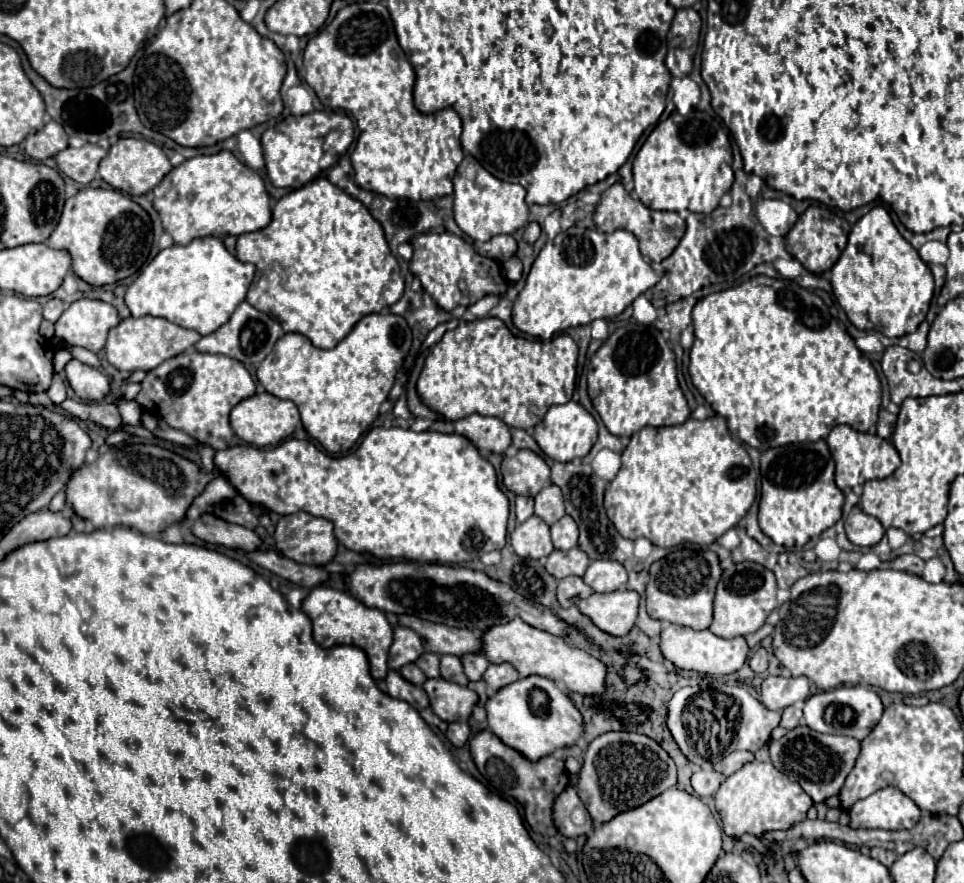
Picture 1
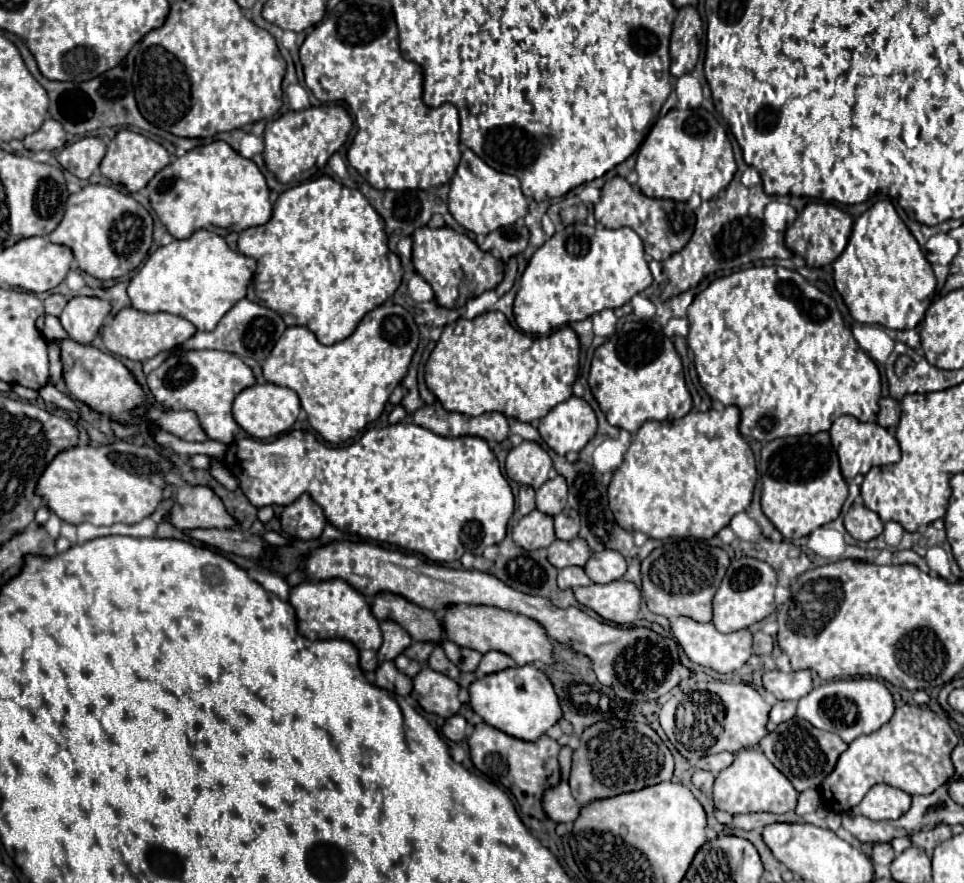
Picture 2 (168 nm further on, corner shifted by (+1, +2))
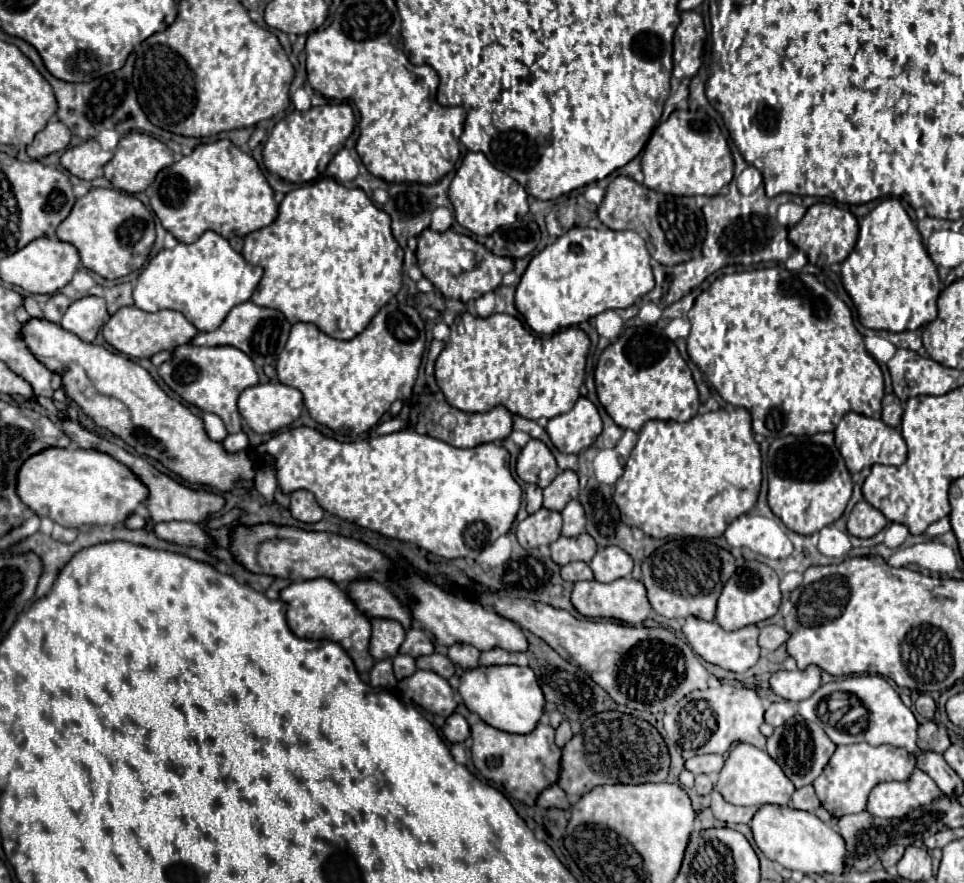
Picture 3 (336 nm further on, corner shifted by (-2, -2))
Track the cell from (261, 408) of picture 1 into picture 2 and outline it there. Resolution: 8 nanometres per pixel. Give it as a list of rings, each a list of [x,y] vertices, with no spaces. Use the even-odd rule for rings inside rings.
[[[253,384],[249,388],[245,388],[243,392],[237,394],[235,402],[233,402],[233,418],[235,422],[253,438],[259,440],[267,440],[267,438],[275,438],[283,432],[287,432],[297,416],[299,416],[299,398],[291,388],[281,388],[275,384]]]

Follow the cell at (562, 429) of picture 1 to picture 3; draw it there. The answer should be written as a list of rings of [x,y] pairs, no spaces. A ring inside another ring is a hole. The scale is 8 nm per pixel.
[[[580,396],[576,406],[556,418],[546,426],[552,444],[564,454],[578,454],[594,444],[602,432],[602,420],[596,406]]]

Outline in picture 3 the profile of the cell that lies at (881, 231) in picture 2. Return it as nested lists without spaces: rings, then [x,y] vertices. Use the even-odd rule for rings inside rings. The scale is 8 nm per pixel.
[[[898,198],[880,202],[862,220],[858,242],[842,262],[842,282],[866,328],[904,332],[918,330],[936,318],[936,298],[942,292],[942,282],[922,244],[920,232]]]

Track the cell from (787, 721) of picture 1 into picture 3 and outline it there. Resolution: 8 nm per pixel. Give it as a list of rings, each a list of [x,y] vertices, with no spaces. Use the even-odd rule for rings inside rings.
[[[780,700],[780,702],[772,702],[764,714],[764,720],[770,724],[770,726],[780,726],[784,724],[788,718],[794,716],[794,710],[790,706],[790,702],[786,700]]]

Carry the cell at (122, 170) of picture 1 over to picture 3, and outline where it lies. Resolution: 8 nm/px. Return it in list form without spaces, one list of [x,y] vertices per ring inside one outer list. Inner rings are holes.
[[[132,132],[132,134],[120,138],[112,160],[104,166],[104,178],[110,180],[114,188],[136,194],[136,192],[144,192],[154,182],[156,174],[162,168],[170,166],[172,162],[174,162],[172,150],[166,144],[162,144],[154,136],[148,136],[148,134],[142,134],[142,132]]]

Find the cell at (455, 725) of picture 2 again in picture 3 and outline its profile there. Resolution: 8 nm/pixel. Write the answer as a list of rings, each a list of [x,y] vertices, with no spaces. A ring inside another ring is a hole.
[[[460,714],[448,716],[442,732],[444,732],[444,736],[446,736],[448,742],[464,742],[464,740],[470,736],[468,722],[466,722],[464,716],[460,716]]]

